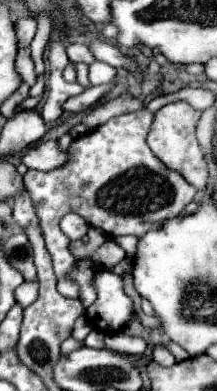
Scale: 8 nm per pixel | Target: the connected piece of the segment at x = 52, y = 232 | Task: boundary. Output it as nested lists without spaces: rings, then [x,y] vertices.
[[[146,106],[136,112],[110,118],[96,130],[74,138],[68,148],[68,162],[62,168],[50,172],[28,170],[24,174],[26,190],[30,190],[48,252],[54,260],[58,290],[70,298],[78,298],[78,284],[68,276],[76,260],[69,249],[70,240],[59,226],[64,214],[76,212],[108,236],[134,234],[142,238],[148,230],[158,228],[166,220],[184,212],[196,196],[192,184],[188,184],[178,172],[166,168],[146,144],[152,122],[154,112]]]

